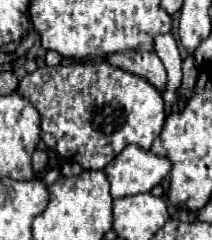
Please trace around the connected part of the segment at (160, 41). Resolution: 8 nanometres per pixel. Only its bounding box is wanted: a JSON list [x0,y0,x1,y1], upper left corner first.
[155,33,181,115]

